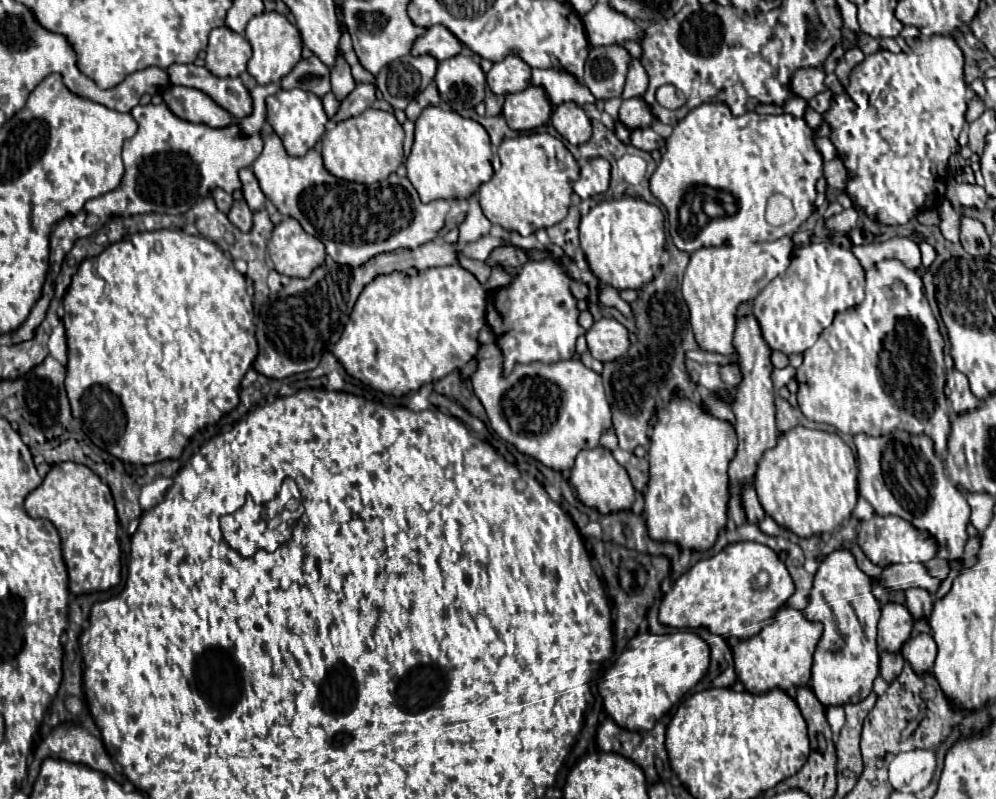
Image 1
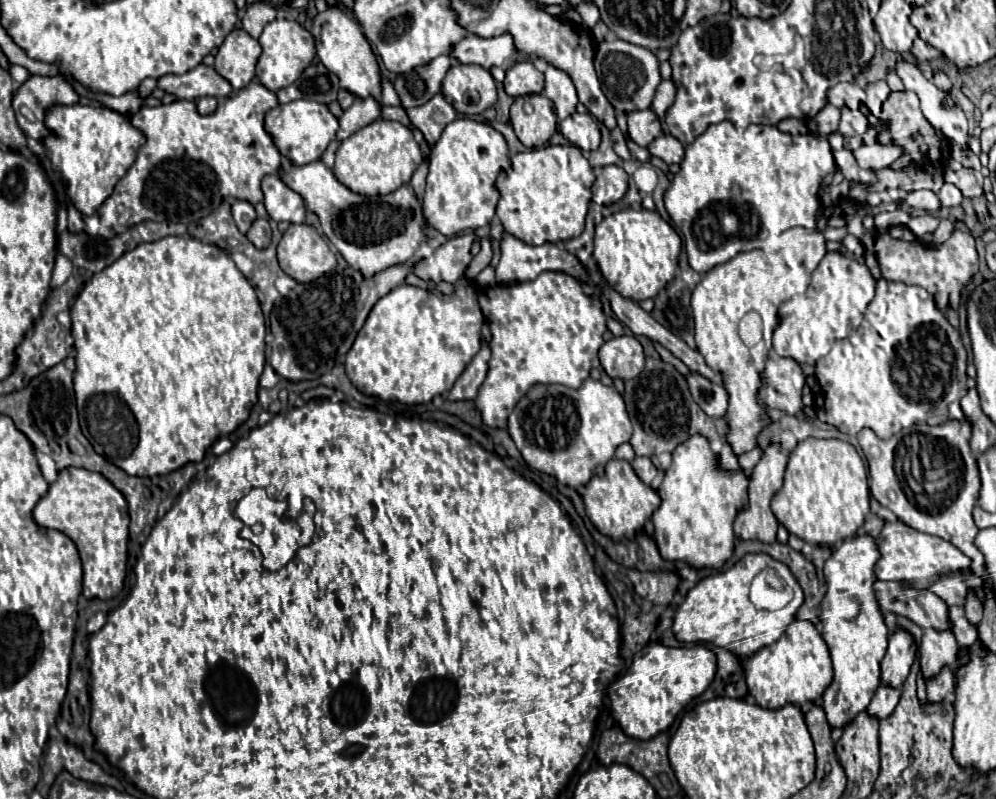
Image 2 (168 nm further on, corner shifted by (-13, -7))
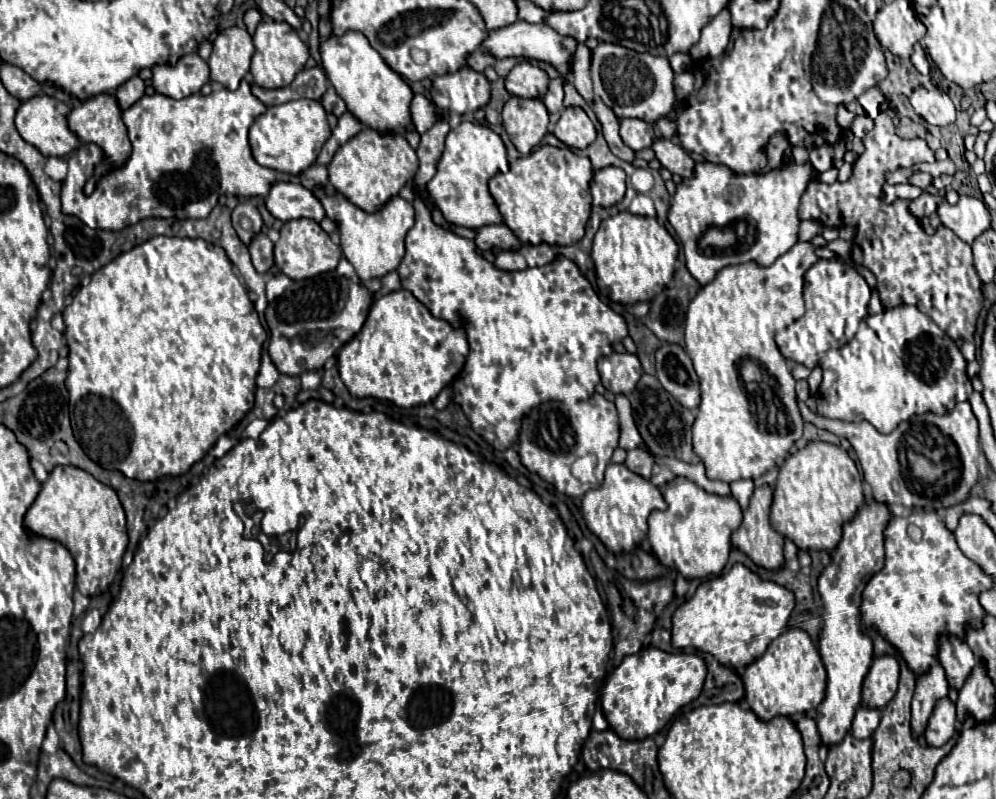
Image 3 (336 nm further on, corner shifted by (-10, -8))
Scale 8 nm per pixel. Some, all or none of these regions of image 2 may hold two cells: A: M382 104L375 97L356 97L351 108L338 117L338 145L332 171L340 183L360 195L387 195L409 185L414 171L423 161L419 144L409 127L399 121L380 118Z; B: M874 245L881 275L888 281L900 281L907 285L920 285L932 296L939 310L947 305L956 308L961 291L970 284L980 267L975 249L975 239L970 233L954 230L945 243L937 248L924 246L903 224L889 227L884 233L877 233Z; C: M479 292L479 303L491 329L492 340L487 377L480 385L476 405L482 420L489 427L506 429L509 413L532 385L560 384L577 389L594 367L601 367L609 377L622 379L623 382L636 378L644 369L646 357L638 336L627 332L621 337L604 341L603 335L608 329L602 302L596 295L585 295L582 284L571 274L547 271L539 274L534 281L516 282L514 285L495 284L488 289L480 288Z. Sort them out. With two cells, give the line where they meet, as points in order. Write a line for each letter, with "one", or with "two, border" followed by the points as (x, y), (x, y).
A: two, border (380, 118), (373, 120), (339, 141)
B: one
C: two, border (604, 341), (597, 351), (597, 360), (601, 366)

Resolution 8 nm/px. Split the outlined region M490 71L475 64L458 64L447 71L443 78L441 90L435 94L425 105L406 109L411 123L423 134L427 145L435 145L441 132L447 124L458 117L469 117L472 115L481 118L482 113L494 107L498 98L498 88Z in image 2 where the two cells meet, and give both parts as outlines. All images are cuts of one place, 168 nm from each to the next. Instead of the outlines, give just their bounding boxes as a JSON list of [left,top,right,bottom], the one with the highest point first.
[[441,64,498,118],[406,92,459,145]]

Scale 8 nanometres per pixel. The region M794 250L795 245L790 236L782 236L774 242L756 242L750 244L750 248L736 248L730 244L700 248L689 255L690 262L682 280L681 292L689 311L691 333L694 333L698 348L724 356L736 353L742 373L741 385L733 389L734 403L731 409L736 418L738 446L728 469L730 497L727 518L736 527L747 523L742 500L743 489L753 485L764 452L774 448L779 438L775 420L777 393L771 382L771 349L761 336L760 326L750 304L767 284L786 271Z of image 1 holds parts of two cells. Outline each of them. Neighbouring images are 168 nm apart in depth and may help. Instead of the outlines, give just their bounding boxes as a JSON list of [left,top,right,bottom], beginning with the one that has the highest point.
[[681,236,795,354],[727,304,779,527]]

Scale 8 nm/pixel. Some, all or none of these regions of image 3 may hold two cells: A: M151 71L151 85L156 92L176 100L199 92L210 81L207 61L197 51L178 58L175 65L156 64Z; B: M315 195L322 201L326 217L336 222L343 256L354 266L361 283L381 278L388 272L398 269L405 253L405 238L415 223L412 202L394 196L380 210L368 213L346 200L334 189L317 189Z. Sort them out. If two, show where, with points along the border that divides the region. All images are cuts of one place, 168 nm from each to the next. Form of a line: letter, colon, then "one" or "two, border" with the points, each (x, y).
A: one
B: one

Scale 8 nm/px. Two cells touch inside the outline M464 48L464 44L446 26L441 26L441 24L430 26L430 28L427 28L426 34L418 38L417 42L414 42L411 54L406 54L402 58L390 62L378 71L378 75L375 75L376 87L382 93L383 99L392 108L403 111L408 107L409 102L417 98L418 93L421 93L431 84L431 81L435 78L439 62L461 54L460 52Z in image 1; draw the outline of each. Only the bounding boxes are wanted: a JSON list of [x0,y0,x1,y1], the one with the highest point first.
[[411,24,464,62],[375,54,439,110]]

